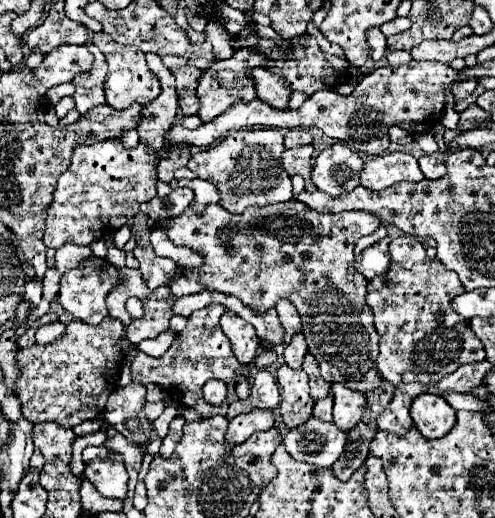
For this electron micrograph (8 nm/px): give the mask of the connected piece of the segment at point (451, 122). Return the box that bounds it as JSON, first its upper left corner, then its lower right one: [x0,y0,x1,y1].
[441,91,459,129]

